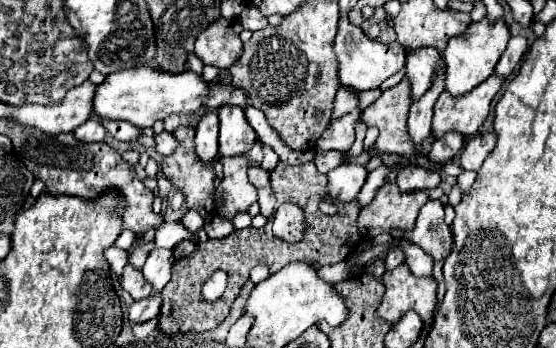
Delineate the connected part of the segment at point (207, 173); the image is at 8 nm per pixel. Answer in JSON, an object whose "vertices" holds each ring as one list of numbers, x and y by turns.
{"vertices":[[177,128,173,134,181,144,171,156,163,158,161,170,171,180,171,184,183,192,189,210,205,210,205,216,209,216,213,212,215,172,211,170,211,164,205,164,197,158,193,128]]}

